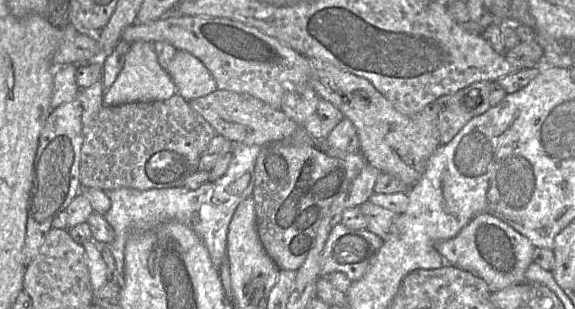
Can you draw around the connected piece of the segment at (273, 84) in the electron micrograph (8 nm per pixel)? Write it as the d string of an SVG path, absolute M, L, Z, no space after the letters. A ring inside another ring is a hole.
M210 16L164 17L125 27L120 39L132 44L137 41L168 42L177 50L197 57L216 81L217 89L251 95L270 106L281 109L283 94L297 84L308 84L309 58L262 31L227 18Z

